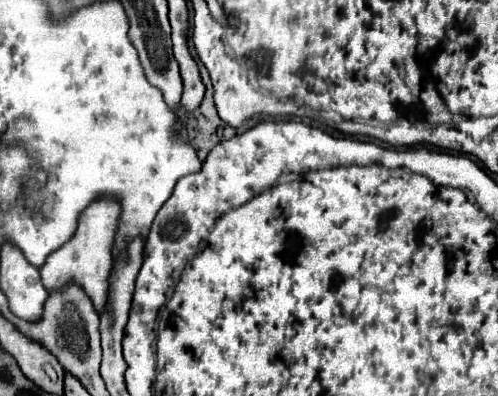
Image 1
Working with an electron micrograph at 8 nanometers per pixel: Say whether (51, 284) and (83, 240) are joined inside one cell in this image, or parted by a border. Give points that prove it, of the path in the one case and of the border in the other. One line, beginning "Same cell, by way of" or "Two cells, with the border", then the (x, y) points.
Same cell, by way of (61, 259)

